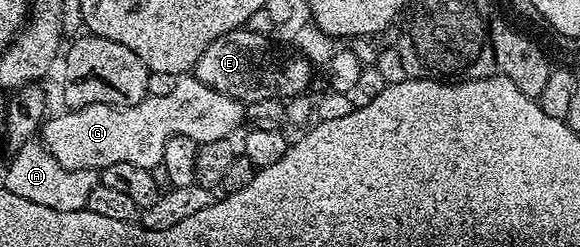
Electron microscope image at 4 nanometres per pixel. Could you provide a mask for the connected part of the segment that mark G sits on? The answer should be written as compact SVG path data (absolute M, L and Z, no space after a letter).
M186 75L178 80L173 92L148 95L135 105L89 105L77 111L61 112L55 117L54 114L47 116L40 130L45 147L64 168L90 168L99 171L104 167L112 167L112 163L136 163L136 167L157 170L162 164L164 143L168 143L172 135L188 135L188 139L201 146L229 138L237 131L238 124L243 124L244 121L244 105L241 102L206 86L193 75Z

